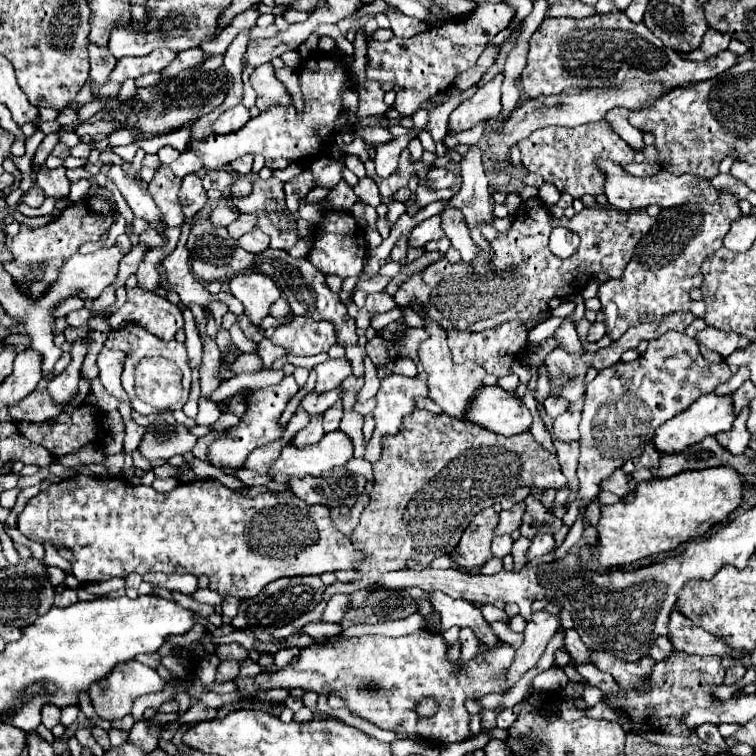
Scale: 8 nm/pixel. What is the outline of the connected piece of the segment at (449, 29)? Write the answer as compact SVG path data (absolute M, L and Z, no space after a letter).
M477 1L477 11L473 11L465 23L441 23L441 19L437 19L429 23L429 31L409 39L393 35L389 41L369 41L367 57L371 67L389 69L395 73L395 109L401 117L411 117L421 107L421 103L433 99L439 93L445 93L461 71L475 67L485 45L511 23L513 15L515 9L505 1Z

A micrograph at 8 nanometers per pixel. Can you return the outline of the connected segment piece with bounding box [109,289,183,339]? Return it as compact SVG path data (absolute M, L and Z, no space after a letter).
M131 289L125 305L109 317L109 325L113 329L117 329L123 321L133 321L161 339L173 339L183 327L183 315L177 305L155 293L139 293L137 289Z

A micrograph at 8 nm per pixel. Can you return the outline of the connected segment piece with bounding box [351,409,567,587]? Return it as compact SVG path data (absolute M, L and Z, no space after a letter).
M415 409L405 417L401 431L397 435L383 437L383 443L385 447L381 459L373 465L375 485L371 491L371 501L363 509L359 525L351 533L351 539L361 543L361 549L369 555L359 569L363 575L363 579L355 583L359 587L367 587L379 581L385 571L405 569L407 561L417 561L419 565L427 567L435 557L449 555L457 547L471 519L481 509L491 507L493 503L501 503L501 499L515 489L559 489L567 483L565 475L559 473L557 455L543 449L543 445L537 443L529 431L513 437L503 437L489 429L473 425L471 421L459 421L445 413L435 415L423 409Z

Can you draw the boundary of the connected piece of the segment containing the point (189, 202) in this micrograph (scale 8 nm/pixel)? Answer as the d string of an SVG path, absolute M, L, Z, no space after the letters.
M189 173L183 177L183 187L179 191L179 199L181 199L185 217L193 217L207 203L207 195L201 185L201 179L195 173Z

